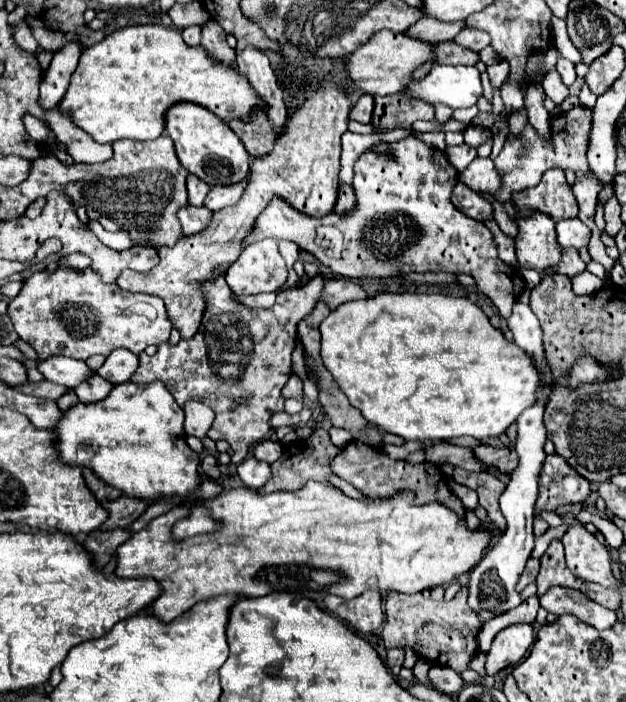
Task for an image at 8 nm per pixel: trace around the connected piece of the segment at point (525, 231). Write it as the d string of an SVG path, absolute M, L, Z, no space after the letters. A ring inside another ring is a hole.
M513 200L501 204L519 226L519 234L515 238L515 256L519 268L537 270L543 274L547 268L557 266L561 262L563 248L555 240L555 222L551 216L535 210L527 216L519 216L521 210L513 204Z

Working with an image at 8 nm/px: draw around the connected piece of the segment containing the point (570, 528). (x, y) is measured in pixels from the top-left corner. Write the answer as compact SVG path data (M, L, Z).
M567 512L561 514L561 520L567 526L567 532L561 540L565 546L565 558L569 570L583 580L591 580L593 568L609 568L607 548L599 544L595 536L585 530L585 526L577 520L577 516Z

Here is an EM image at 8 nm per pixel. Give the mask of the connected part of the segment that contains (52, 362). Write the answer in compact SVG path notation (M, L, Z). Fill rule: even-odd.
M49 356L45 360L39 360L37 370L45 376L45 380L63 384L67 388L75 388L75 384L93 374L85 362L67 356Z

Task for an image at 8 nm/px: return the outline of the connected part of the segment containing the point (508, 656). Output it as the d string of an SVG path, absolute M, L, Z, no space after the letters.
M513 624L505 630L501 630L495 640L491 650L487 652L487 674L493 676L499 670L519 664L527 650L535 642L535 628L531 624Z

